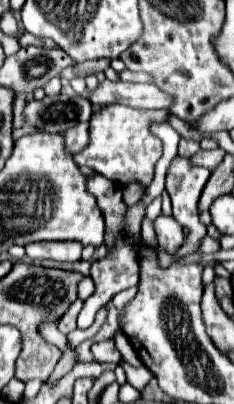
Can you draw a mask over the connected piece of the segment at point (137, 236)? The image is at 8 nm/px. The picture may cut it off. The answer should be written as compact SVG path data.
M139 200L137 204L129 206L127 208L127 216L123 220L123 228L127 228L127 240L119 240L119 244L115 244L115 250L113 252L107 252L103 260L97 260L91 264L91 278L95 282L95 292L85 300L81 312L79 312L79 318L77 318L77 328L89 328L95 320L95 314L97 310L107 304L119 290L125 290L125 288L131 288L131 286L137 286L139 282L139 260L141 260L141 220L143 220L143 214L145 214L145 202Z

